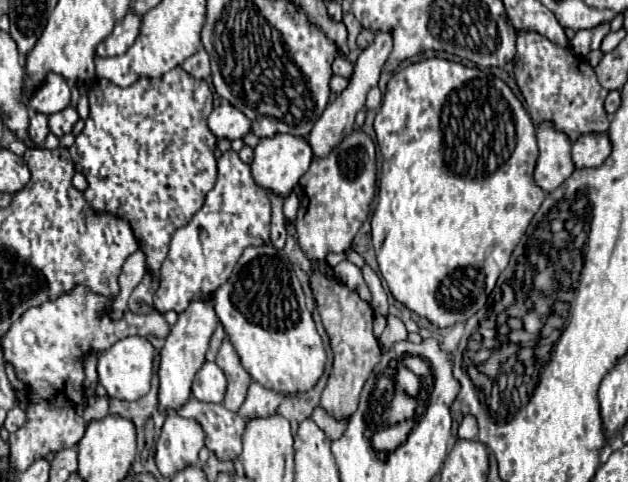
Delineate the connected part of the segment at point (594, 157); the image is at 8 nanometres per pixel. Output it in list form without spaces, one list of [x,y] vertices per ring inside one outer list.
[[[607,133],[583,135],[573,143],[573,163],[581,167],[599,167],[611,155],[611,143]]]

